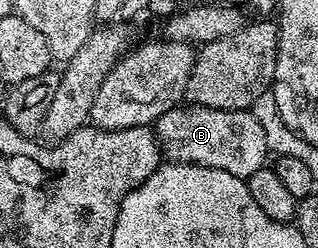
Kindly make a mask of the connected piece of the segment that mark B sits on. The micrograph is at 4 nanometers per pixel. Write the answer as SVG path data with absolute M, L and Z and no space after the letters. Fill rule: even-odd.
M176 106L155 120L153 131L160 153L172 164L196 164L246 178L269 160L265 130L261 130L261 122L251 110Z

